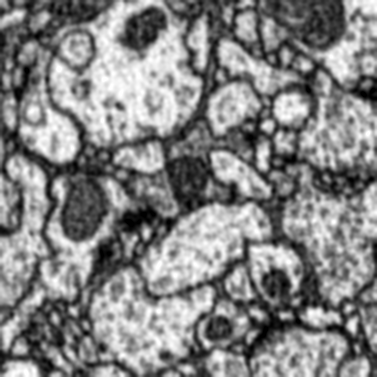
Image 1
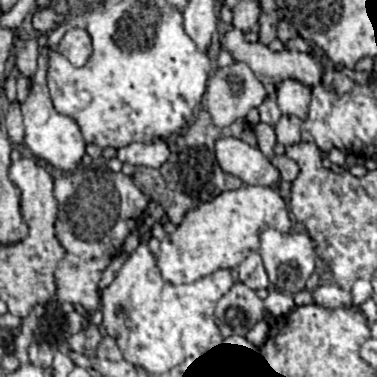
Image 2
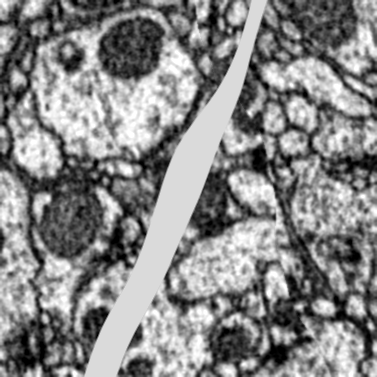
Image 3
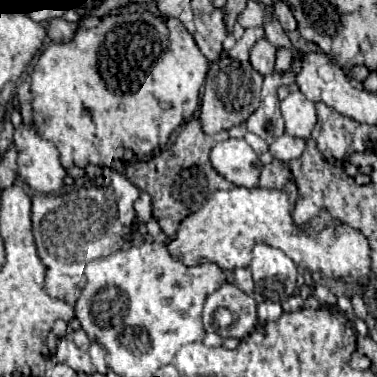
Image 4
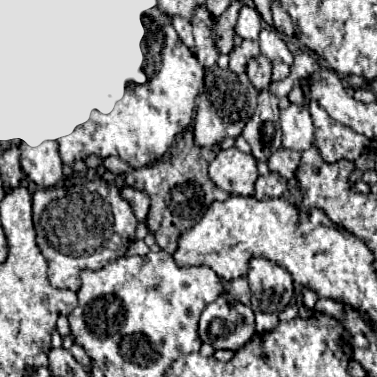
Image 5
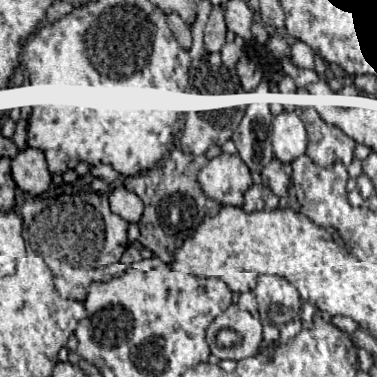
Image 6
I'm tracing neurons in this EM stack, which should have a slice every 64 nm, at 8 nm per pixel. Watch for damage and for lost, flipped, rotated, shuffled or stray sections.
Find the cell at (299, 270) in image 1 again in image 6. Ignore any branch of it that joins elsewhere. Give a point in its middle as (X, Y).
(279, 304)

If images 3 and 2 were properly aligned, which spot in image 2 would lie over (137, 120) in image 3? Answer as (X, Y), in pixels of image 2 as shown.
(153, 107)

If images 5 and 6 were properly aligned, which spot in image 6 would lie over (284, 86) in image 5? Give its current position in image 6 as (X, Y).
(276, 82)

